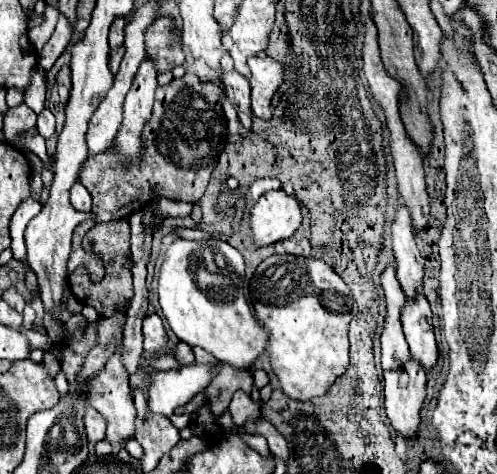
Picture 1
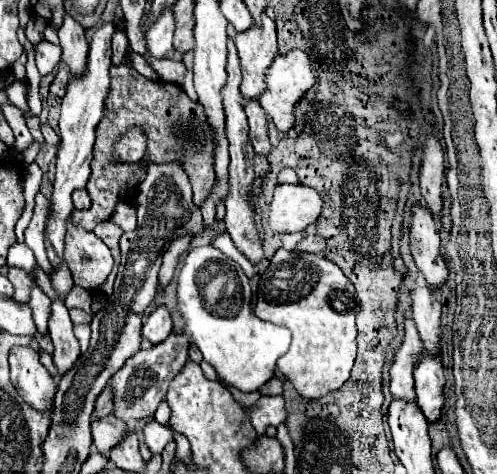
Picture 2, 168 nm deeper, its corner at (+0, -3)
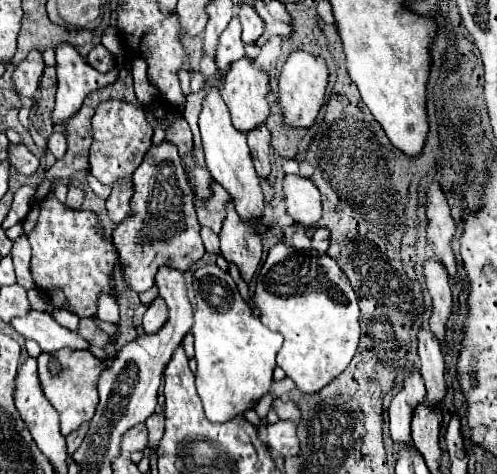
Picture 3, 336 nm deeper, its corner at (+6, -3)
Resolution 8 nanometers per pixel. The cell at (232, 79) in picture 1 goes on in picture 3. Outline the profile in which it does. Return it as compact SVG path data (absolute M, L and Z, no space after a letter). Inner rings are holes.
M258 125L258 129L250 129L246 137L256 173L266 179L270 173L270 131L266 125Z

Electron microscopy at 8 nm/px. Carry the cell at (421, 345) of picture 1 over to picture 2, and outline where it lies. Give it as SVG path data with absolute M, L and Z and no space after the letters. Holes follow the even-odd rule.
M424 355L414 371L414 379L416 379L418 409L424 413L428 423L436 423L442 417L442 407L444 407L442 361Z

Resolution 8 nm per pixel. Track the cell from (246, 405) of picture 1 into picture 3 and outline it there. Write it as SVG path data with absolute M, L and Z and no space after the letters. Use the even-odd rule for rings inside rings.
M276 399L272 403L272 409L278 413L278 417L282 421L292 421L292 423L298 423L300 419L300 411L298 411L298 405L290 399Z

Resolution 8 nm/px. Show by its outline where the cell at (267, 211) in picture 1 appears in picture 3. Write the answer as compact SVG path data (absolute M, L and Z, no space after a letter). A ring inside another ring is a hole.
M286 175L282 183L286 213L294 219L294 223L312 227L318 223L322 215L322 199L320 191L310 179L298 175Z

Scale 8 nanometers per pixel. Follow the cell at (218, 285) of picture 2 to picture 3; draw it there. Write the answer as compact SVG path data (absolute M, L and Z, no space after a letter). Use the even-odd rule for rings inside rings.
M216 263L204 265L192 273L196 291L194 311L194 347L196 347L196 389L210 421L228 421L242 415L262 395L268 393L276 353L282 347L282 335L266 329L254 317L248 301L238 293L234 279Z

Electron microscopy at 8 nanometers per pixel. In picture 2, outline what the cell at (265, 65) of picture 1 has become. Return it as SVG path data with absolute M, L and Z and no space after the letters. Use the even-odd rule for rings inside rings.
M292 49L286 55L278 55L276 61L272 63L272 69L268 69L266 81L268 81L268 89L264 91L264 95L258 101L266 109L270 119L274 121L276 129L278 131L288 131L288 129L294 127L294 109L296 109L296 105L302 101L302 97L316 83L308 53L302 51L302 49Z

